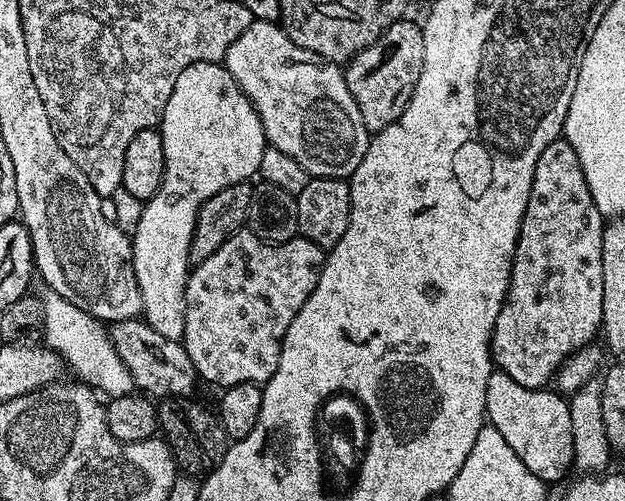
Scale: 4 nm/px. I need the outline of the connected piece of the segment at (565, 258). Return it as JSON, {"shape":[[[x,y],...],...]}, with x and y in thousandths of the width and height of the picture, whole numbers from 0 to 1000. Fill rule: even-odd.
{"shape":[[[896,271],[877,287],[877,295],[864,303],[864,319],[858,319],[858,351],[851,351],[851,383],[832,447],[813,583],[800,631],[794,631],[794,655],[784,681],[784,711],[792,733],[840,774],[869,776],[907,715],[928,695],[946,689],[955,677],[950,673],[958,673],[966,615],[965,449],[966,437],[954,415],[954,399],[947,399],[947,383],[941,383],[941,359],[934,359],[928,311],[922,311],[922,295]]]}

